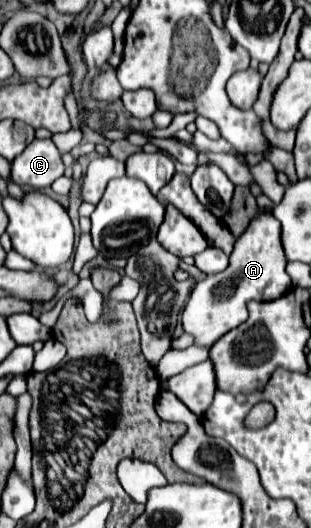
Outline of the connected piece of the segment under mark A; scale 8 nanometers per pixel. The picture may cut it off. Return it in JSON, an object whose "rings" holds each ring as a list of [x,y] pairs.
{"rings":[[[259,210],[243,236],[237,238],[235,250],[229,256],[229,266],[223,272],[207,276],[199,282],[181,314],[183,332],[191,334],[195,346],[211,348],[225,332],[247,320],[247,300],[275,300],[291,290],[291,278],[285,272],[285,252],[281,246],[281,224],[267,210]]]}

